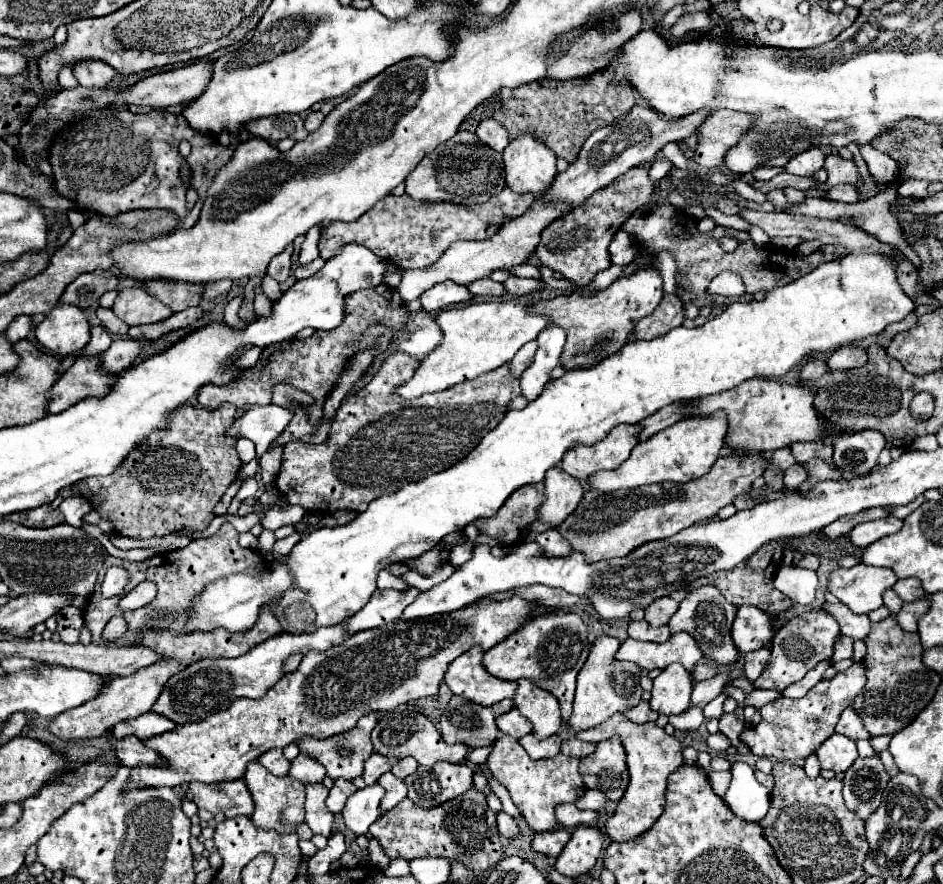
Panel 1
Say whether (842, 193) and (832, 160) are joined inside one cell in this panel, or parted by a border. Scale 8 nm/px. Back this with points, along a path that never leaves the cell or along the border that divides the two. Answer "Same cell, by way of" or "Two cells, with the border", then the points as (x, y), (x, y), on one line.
Two cells, with the border (831, 187), (835, 187), (839, 184), (852, 185), (852, 187), (855, 187), (856, 191), (858, 192), (859, 202)

